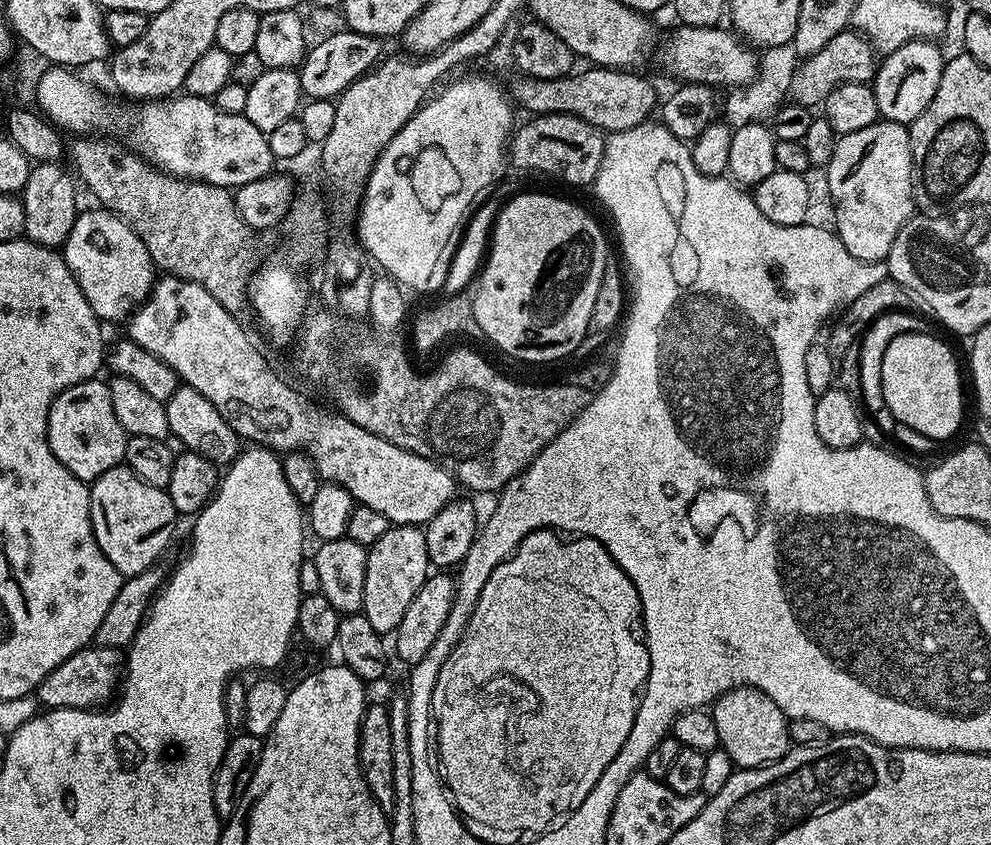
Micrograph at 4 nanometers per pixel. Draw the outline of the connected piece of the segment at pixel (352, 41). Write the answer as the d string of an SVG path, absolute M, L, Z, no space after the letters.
M341 30L317 39L298 68L303 95L308 100L335 101L359 76L376 67L382 56L380 44L382 40L379 36L367 36L351 30Z

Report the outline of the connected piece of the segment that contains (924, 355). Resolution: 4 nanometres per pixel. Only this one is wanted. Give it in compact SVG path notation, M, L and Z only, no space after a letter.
M931 331L911 332L894 338L894 342L886 346L886 354L882 358L880 381L889 417L897 425L914 430L933 442L940 442L950 439L964 420L964 388L960 385L960 364L951 346L943 344L938 337L932 335Z

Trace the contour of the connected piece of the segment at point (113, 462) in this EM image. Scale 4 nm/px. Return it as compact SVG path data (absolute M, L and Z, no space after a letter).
M100 378L83 380L58 394L48 415L48 441L50 450L70 474L85 482L97 480L106 470L124 464L124 451L129 435L122 430L122 422L114 414L110 390Z

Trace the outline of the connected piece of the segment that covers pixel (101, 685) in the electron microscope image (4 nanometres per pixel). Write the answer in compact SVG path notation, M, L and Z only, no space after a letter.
M89 646L80 652L75 652L54 670L50 670L50 674L46 674L46 678L42 678L42 682L36 687L34 695L45 709L86 708L96 710L107 705L117 695L121 680L121 653L114 648Z

